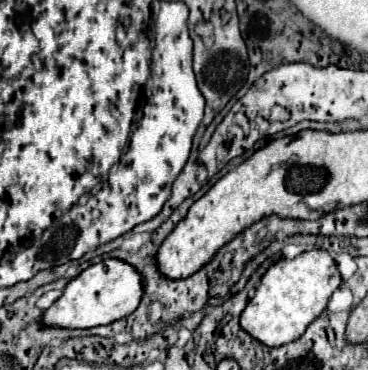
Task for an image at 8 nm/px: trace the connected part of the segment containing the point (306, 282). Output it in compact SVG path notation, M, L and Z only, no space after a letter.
M310 249L294 259L278 259L262 275L254 297L240 315L240 327L268 347L280 347L294 341L326 309L326 303L340 281L336 263L324 249Z

